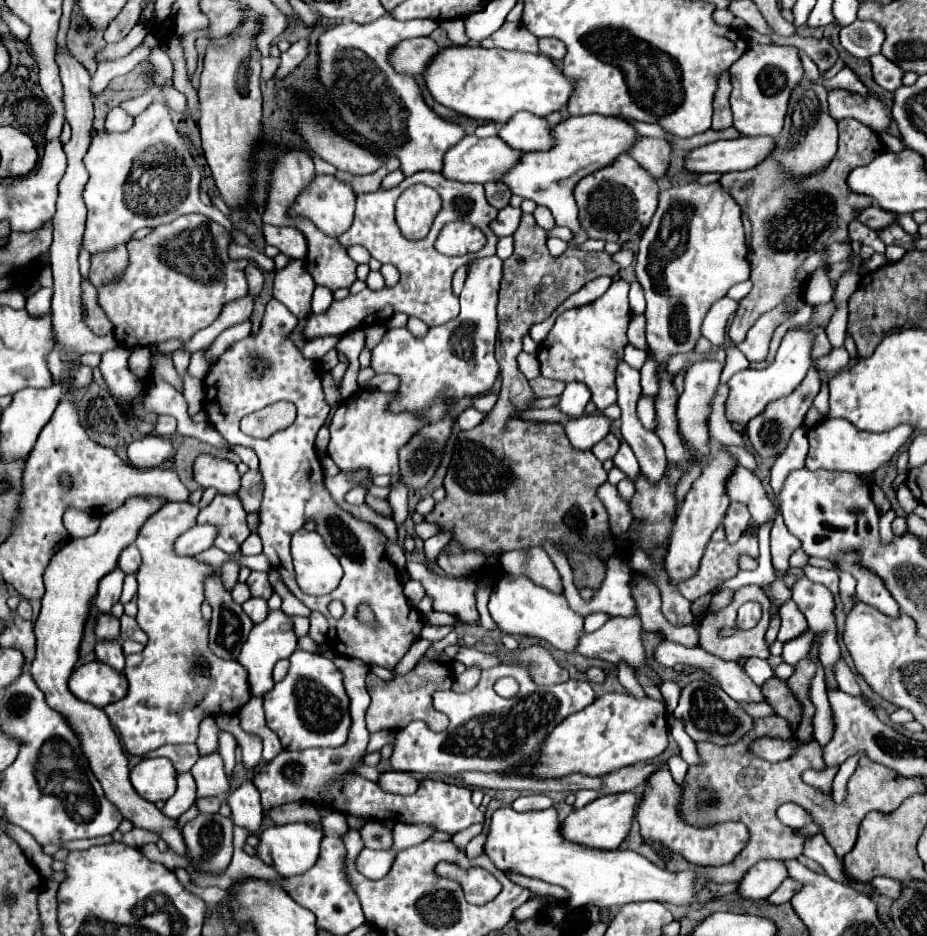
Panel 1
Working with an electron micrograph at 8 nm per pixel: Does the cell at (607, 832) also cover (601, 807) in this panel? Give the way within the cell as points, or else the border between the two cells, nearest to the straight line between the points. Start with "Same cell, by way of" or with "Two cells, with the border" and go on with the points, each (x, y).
Same cell, by way of (611, 835)

